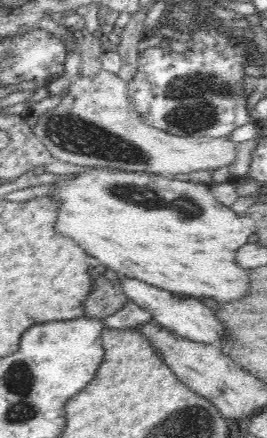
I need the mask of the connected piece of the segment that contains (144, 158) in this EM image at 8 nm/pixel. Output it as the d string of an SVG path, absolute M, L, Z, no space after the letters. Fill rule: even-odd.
M100 69L99 72L92 76L80 76L80 79L75 83L69 83L69 92L61 97L61 102L59 105L54 107L54 109L48 110L46 113L38 117L37 123L32 128L32 131L36 134L36 137L44 144L44 147L54 156L57 160L63 161L64 163L69 163L70 165L88 165L90 168L110 168L110 170L120 170L122 172L145 172L148 174L160 174L164 176L178 175L178 174L190 174L196 171L215 171L226 167L236 161L238 157L238 151L236 147L238 144L228 136L226 137L196 137L196 136L175 136L169 134L168 132L162 131L161 129L152 127L142 121L139 113L135 110L134 104L128 99L127 83L124 82L118 74L114 74Z

